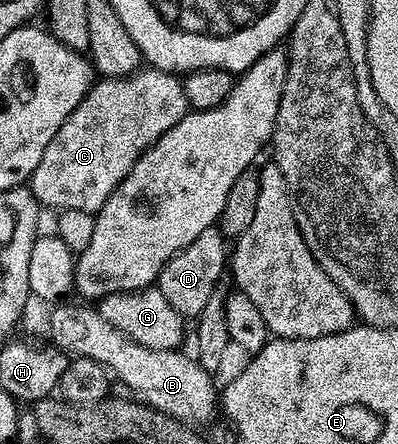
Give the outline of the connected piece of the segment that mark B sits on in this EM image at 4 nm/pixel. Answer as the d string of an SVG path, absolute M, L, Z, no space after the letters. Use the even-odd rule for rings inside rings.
M54 304L49 307L50 315L46 318L46 330L50 333L49 341L56 347L56 349L61 350L63 354L67 356L77 356L80 358L91 358L92 360L96 361L102 367L105 367L107 371L113 377L118 377L120 381L123 382L124 385L127 386L129 393L133 395L133 397L139 402L142 402L144 405L148 405L152 407L152 409L159 410L162 413L166 413L168 416L174 418L178 422L183 422L185 424L193 424L195 427L202 428L200 426L204 425L205 422L210 422L214 418L214 410L216 414L216 407L219 405L220 402L220 394L217 389L215 389L214 382L211 378L211 373L206 371L204 368L201 367L200 363L197 360L197 357L189 356L186 354L182 354L183 351L181 349L174 349L168 351L156 351L153 348L146 348L142 344L138 344L130 339L124 332L117 330L112 324L108 322L108 320L104 320L101 316L101 312L98 311L93 305L90 304L82 304L86 306L62 306L66 304Z

